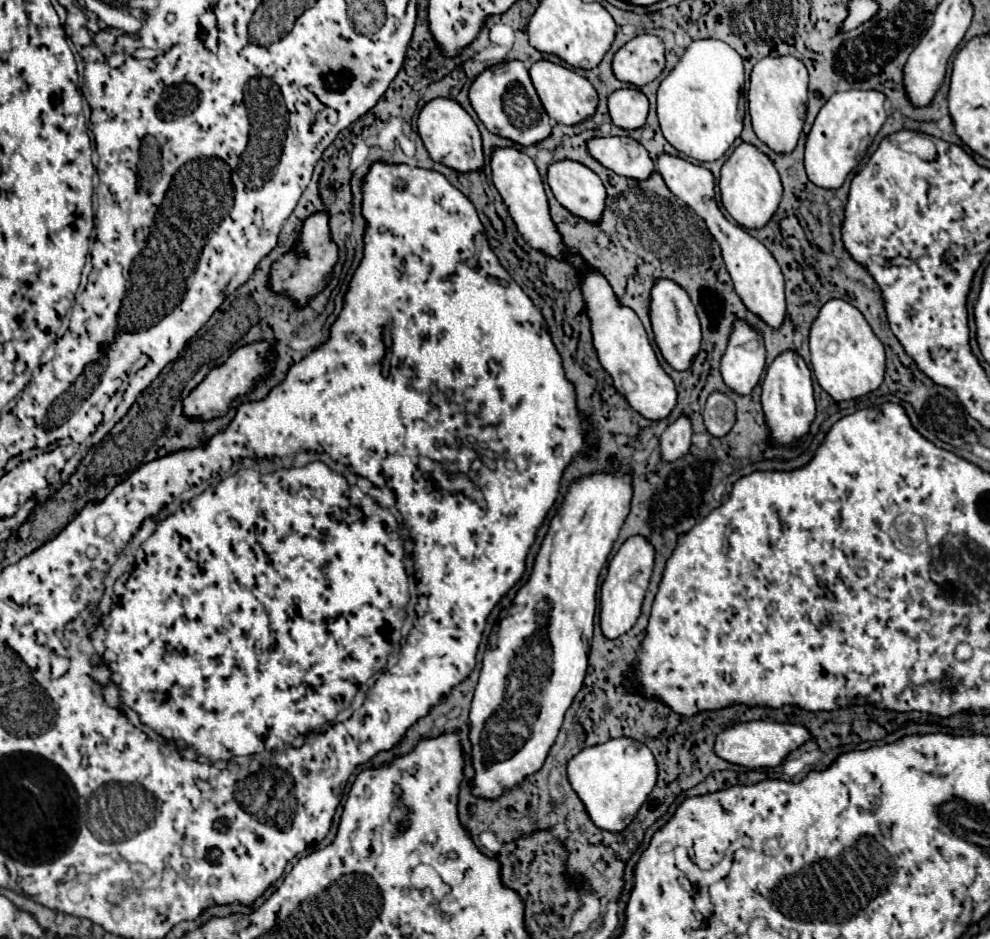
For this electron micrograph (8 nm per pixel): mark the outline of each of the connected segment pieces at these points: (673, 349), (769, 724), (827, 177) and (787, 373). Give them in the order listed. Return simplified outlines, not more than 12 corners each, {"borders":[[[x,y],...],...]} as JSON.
{"borders":[[[656,279],[650,321],[662,357],[678,371],[700,351],[688,293]],[[750,721],[724,729],[718,757],[776,767],[812,739],[804,725]],[[880,91],[832,95],[806,139],[804,167],[838,189],[886,121]],[[796,351],[762,383],[772,443],[794,447],[816,415],[810,369]]]}

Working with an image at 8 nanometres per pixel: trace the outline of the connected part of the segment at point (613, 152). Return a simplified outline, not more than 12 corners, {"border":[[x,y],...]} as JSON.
{"border":[[590,139],[588,151],[622,177],[654,173],[648,151],[632,139]]}

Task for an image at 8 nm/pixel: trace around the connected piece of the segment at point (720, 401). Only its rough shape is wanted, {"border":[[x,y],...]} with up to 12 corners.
{"border":[[714,391],[704,409],[704,425],[714,437],[736,421],[734,401]]}

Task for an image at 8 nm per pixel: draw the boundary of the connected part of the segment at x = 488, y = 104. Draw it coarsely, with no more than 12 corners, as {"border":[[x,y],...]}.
{"border":[[520,61],[476,77],[470,103],[490,133],[522,147],[552,121]]}

